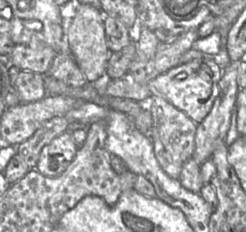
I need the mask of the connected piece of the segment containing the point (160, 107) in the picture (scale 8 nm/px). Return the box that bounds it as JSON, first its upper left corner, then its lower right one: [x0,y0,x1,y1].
[137,96,198,180]

